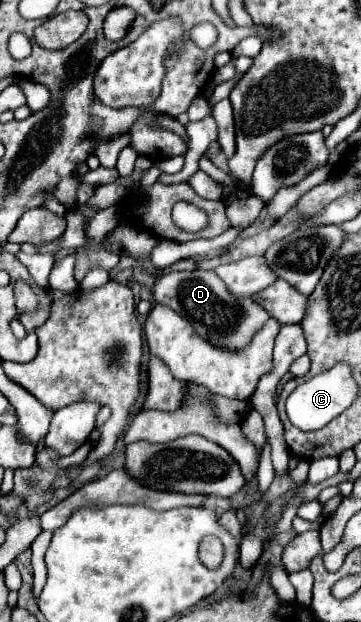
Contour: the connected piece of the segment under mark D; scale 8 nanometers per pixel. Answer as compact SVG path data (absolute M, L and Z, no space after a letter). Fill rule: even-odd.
M197 268L193 272L161 274L155 278L155 286L151 292L157 304L169 306L171 310L187 318L195 326L199 336L225 348L243 348L251 340L253 332L257 332L257 328L261 328L261 324L269 320L269 314L251 298L237 300L235 296L229 296L225 284L221 284L213 270Z

